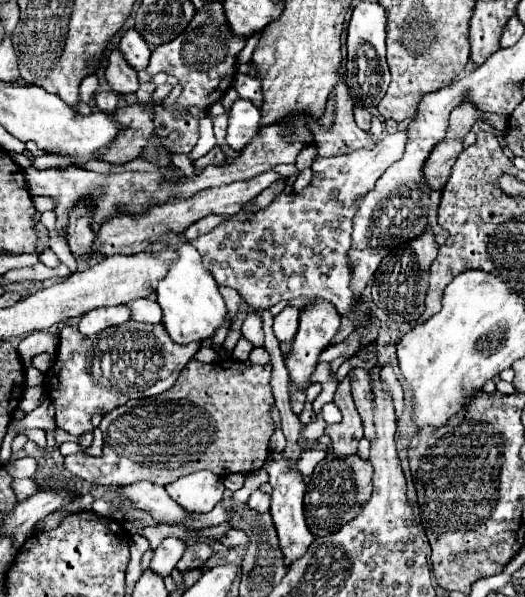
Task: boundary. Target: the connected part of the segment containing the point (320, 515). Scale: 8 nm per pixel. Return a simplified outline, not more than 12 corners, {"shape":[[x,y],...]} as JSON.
{"shape":[[333,451],[315,467],[305,519],[315,537],[351,521],[373,491],[373,465]]}

